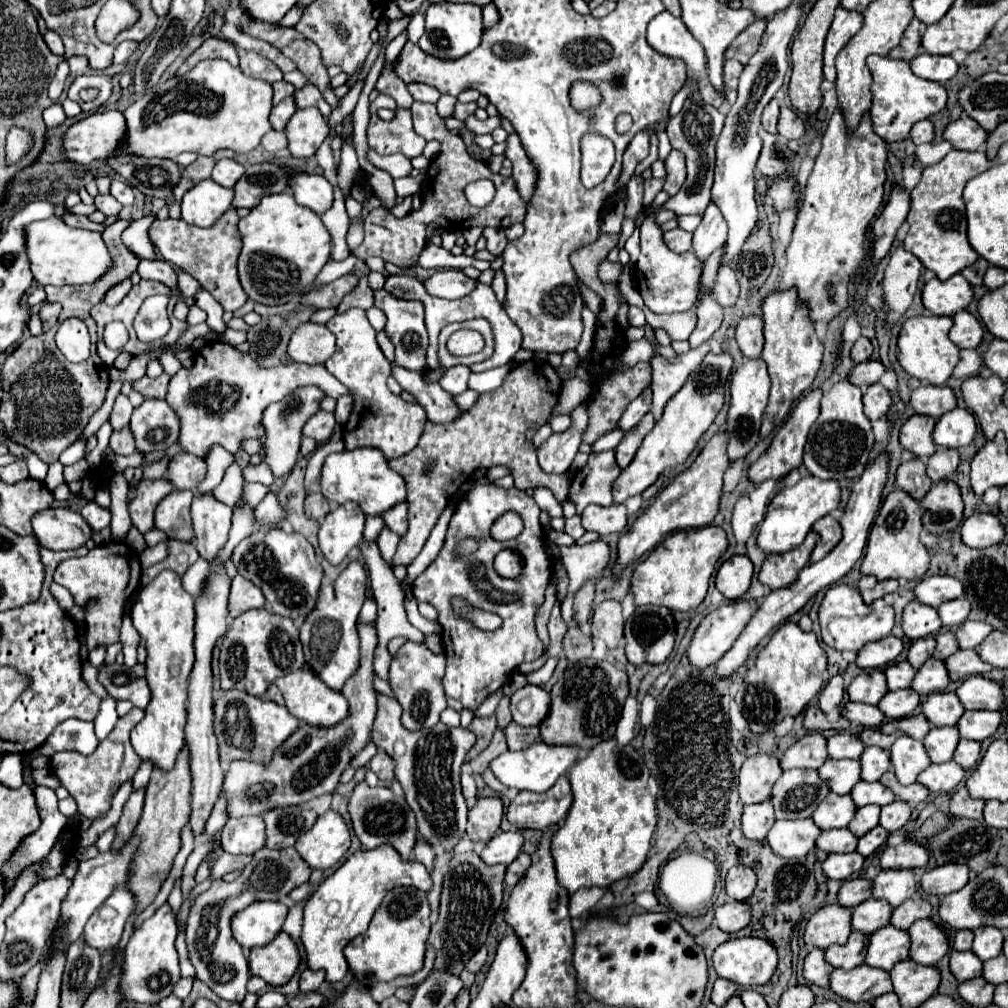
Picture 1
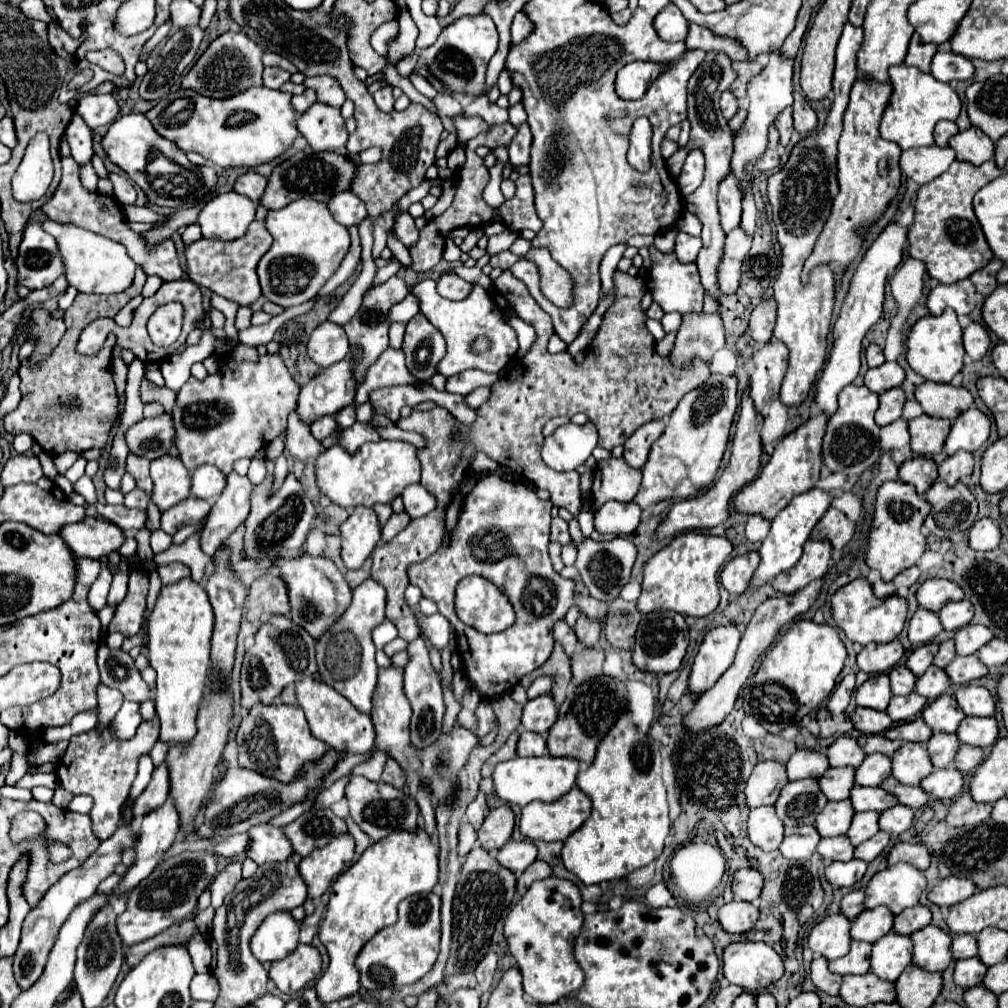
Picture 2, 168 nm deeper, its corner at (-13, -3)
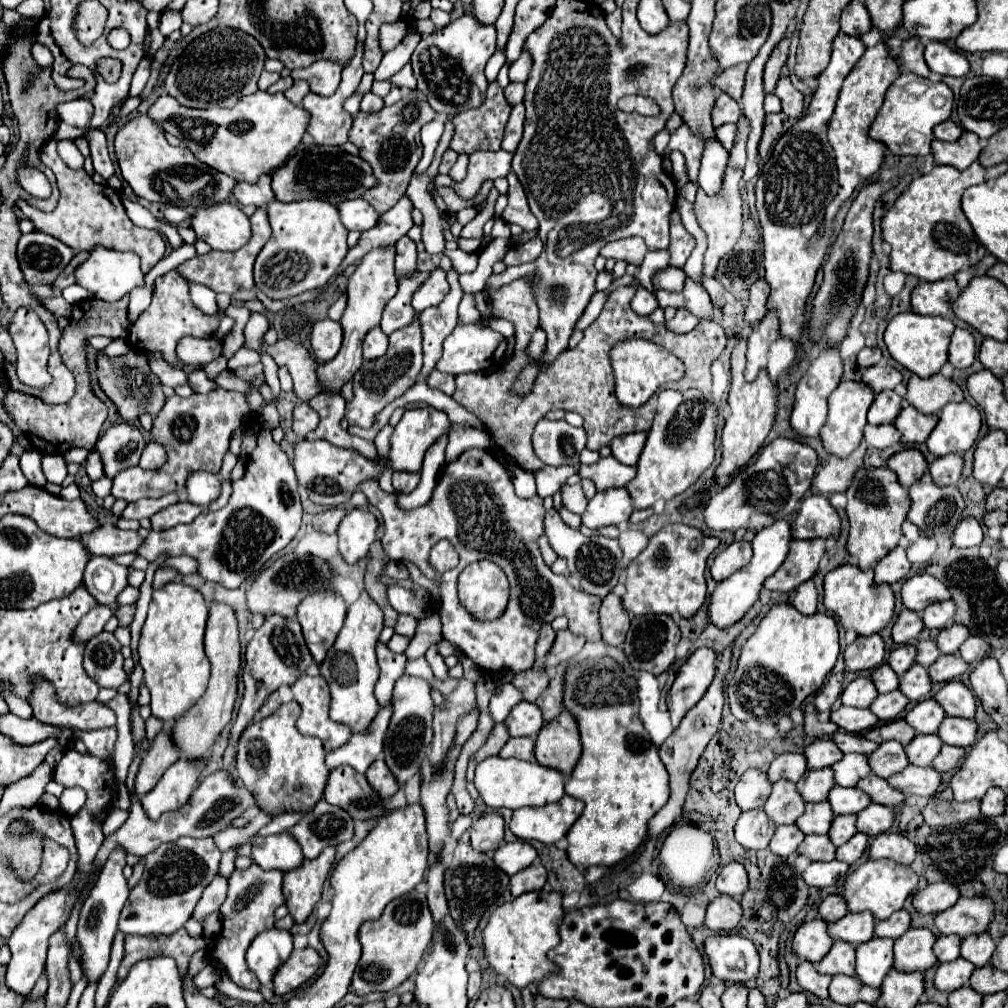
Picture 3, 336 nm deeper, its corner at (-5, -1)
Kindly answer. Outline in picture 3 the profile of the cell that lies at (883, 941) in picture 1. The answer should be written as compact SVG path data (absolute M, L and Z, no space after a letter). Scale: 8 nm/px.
M872 937L868 943L858 945L856 949L856 975L862 983L870 987L880 987L886 973L894 967L894 939L888 937Z

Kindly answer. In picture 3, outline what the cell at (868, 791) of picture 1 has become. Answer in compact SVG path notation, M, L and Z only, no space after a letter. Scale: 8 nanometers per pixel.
M836 785L828 795L828 803L832 805L834 815L844 815L844 813L860 813L872 803L872 799L858 787Z

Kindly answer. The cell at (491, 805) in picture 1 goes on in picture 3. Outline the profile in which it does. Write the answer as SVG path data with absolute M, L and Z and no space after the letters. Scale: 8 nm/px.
M486 813L478 817L470 829L472 847L482 853L490 853L500 847L504 837L504 819L500 813Z

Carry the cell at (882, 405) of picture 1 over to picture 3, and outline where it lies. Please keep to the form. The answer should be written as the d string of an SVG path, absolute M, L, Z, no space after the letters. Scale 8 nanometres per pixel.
M882 391L882 393L878 393L874 403L870 405L868 423L870 425L892 423L896 419L896 415L900 413L900 403L902 403L902 397L896 395L894 391Z

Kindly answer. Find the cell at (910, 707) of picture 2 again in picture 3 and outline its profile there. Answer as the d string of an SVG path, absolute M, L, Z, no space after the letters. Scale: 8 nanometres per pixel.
M892 691L886 695L878 695L878 699L870 705L870 711L880 721L892 721L904 713L906 705L908 705L906 695L902 695L902 691Z

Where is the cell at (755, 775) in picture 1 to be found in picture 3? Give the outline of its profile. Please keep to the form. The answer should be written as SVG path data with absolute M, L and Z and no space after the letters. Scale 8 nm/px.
M748 769L736 785L736 803L742 811L762 809L768 795L772 791L772 783L766 773L760 769Z

